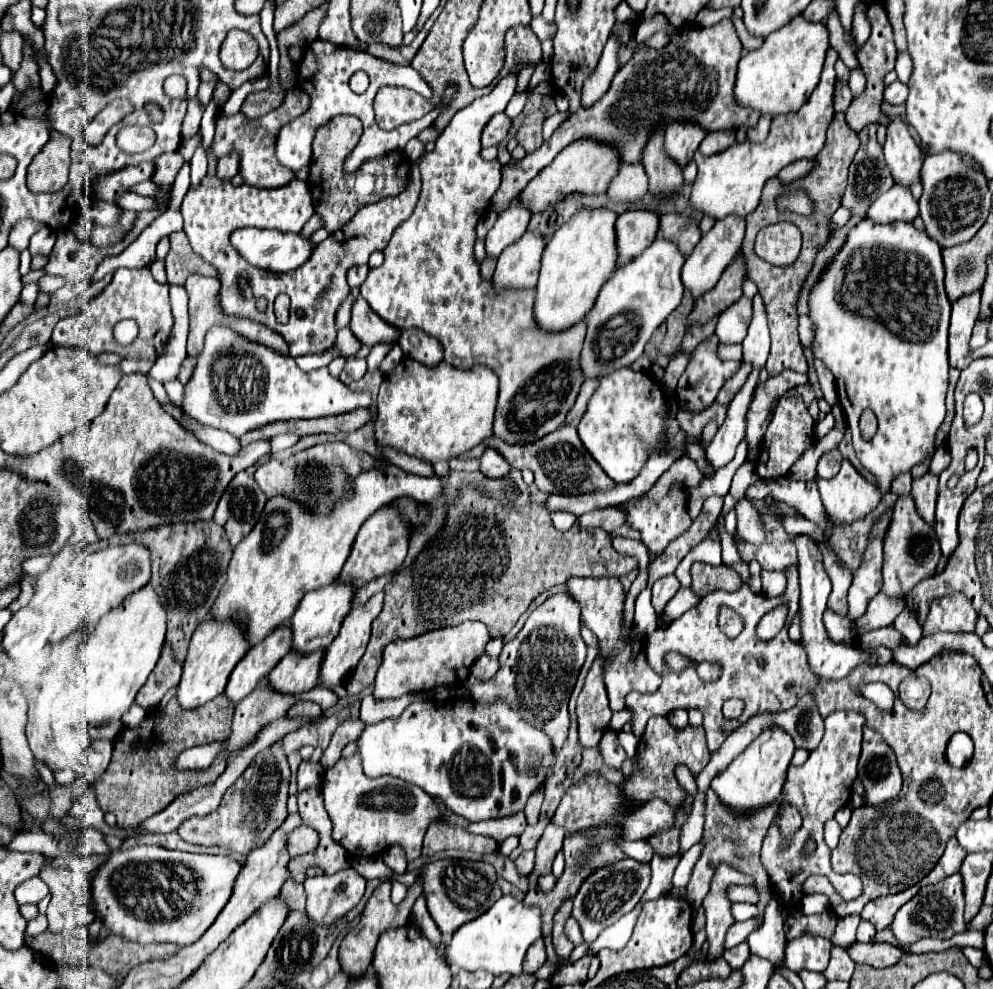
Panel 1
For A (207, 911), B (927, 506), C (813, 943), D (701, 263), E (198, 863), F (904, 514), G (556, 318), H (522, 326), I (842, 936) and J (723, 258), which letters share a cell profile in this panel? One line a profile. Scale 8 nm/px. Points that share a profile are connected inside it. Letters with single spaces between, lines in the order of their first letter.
A E
B
C
D J
F
G
H
I

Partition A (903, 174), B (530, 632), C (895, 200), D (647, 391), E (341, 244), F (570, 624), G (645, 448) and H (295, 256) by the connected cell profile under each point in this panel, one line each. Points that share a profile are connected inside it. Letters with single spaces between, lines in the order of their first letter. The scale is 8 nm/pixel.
A
B F
C
D G
E
H

